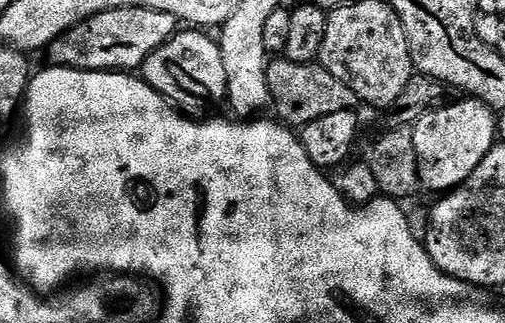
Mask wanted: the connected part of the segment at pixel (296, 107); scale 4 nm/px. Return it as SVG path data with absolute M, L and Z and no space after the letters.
M276 59L268 66L268 86L272 96L275 116L289 127L303 127L322 119L322 115L334 115L334 111L356 109L361 100L341 80L319 63L303 65L287 59Z

